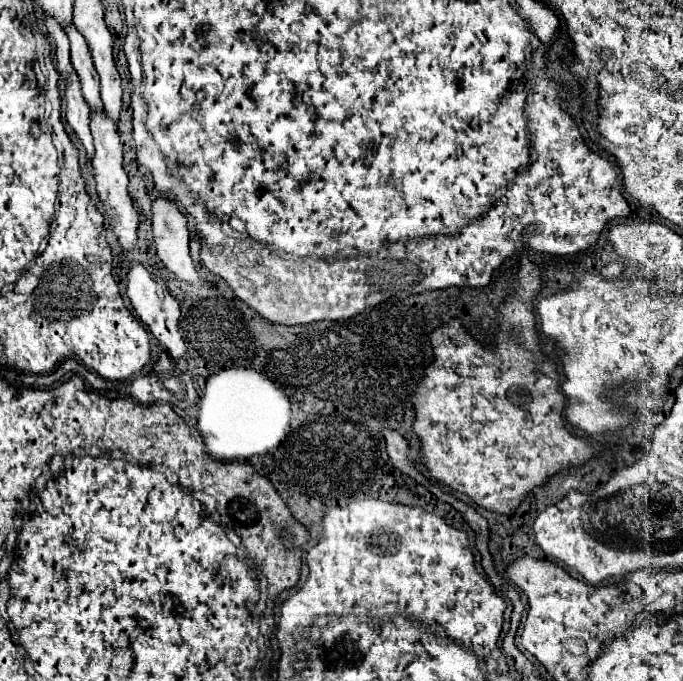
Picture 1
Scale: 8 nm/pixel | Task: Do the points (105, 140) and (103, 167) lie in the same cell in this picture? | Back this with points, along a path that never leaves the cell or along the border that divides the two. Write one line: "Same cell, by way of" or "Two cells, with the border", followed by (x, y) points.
Same cell, by way of (109, 159)

